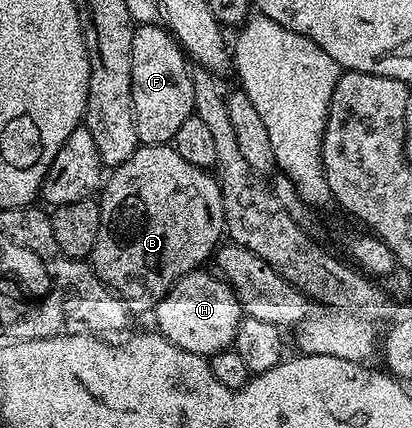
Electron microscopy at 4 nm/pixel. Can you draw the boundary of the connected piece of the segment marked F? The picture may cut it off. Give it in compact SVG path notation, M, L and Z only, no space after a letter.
M159 23L139 25L132 34L132 113L137 141L171 145L182 122L194 115L193 106L192 73L184 49L167 27Z

